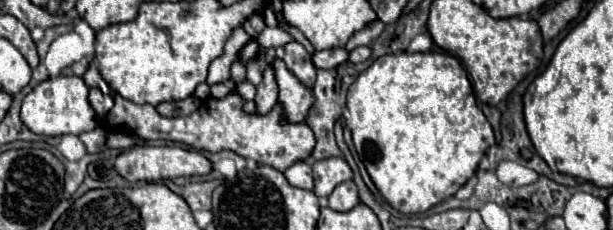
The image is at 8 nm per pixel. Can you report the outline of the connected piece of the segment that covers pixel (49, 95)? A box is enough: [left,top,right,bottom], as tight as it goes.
[20,76,98,136]

